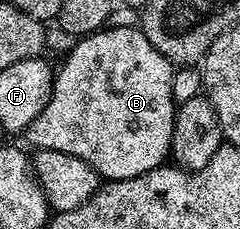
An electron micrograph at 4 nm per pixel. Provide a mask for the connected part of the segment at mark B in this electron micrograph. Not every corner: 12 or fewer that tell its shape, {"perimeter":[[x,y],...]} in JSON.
{"perimeter":[[136,26],[76,40],[27,128],[106,180],[170,158],[175,70]]}

